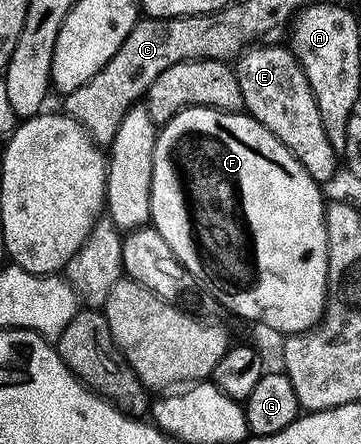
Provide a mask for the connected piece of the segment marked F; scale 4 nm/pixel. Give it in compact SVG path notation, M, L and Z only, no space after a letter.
M190 105L173 119L162 122L155 138L153 151L153 179L151 180L150 224L159 232L161 239L169 243L173 255L188 269L200 286L204 285L225 308L247 321L268 325L282 335L306 333L315 328L323 317L323 307L327 304L327 205L323 201L320 182L313 180L309 171L295 158L255 117L246 111L226 113L223 109L206 109L203 105Z

